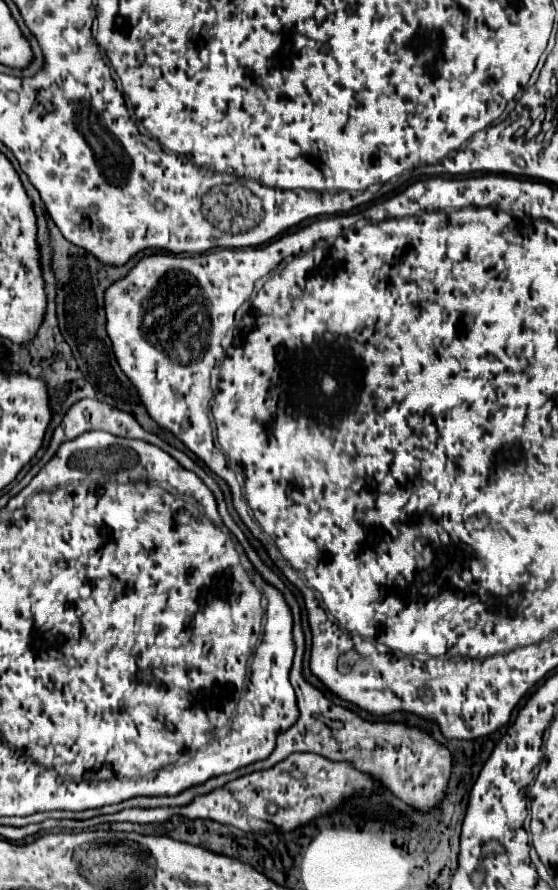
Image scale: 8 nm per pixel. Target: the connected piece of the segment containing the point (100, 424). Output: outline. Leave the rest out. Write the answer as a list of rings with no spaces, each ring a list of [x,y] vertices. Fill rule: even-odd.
[[[83,398],[83,400],[77,400],[67,412],[65,412],[65,416],[63,416],[63,422],[55,428],[55,432],[53,432],[53,438],[51,438],[51,444],[49,444],[49,448],[45,450],[45,454],[43,454],[43,458],[35,464],[35,466],[43,466],[55,452],[57,452],[57,448],[59,448],[59,444],[61,442],[65,442],[65,440],[71,440],[73,436],[79,436],[81,432],[89,432],[89,430],[105,430],[105,432],[111,432],[111,434],[115,434],[115,436],[125,436],[125,438],[141,438],[141,440],[147,440],[147,442],[151,442],[151,444],[157,444],[159,448],[163,448],[165,452],[169,452],[173,458],[177,458],[183,466],[187,466],[187,468],[191,468],[197,476],[201,476],[207,484],[213,484],[213,478],[207,474],[207,470],[203,468],[203,466],[199,466],[195,460],[191,460],[185,452],[181,452],[181,450],[177,450],[177,448],[173,448],[171,444],[167,444],[167,442],[163,442],[157,434],[151,434],[151,432],[147,432],[147,430],[143,430],[141,426],[139,426],[139,422],[137,420],[133,420],[133,416],[129,414],[129,412],[123,412],[123,410],[119,410],[119,408],[113,408],[113,406],[109,406],[109,404],[105,404],[105,402],[99,402],[97,398]]]

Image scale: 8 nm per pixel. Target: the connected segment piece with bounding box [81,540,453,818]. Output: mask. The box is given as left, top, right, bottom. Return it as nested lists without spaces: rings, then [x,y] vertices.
[[[247,540],[241,542],[247,556],[251,558],[253,566],[265,576],[267,582],[271,582],[273,586],[277,586],[285,598],[287,604],[293,612],[293,636],[295,636],[295,660],[293,660],[293,668],[291,668],[291,684],[297,692],[297,704],[301,710],[301,716],[297,720],[297,724],[293,724],[293,728],[285,730],[283,734],[279,734],[277,738],[277,746],[273,750],[273,754],[267,760],[261,760],[257,764],[249,764],[241,770],[231,772],[229,776],[217,776],[213,780],[209,780],[205,786],[193,786],[185,792],[181,792],[175,798],[133,798],[133,800],[125,800],[121,804],[115,806],[103,806],[99,810],[83,810],[81,818],[93,818],[97,814],[113,814],[119,812],[123,808],[131,808],[131,806],[139,806],[139,808],[159,808],[159,806],[185,806],[189,802],[193,802],[197,796],[205,796],[209,792],[213,792],[215,788],[223,788],[227,782],[235,780],[235,774],[241,778],[245,774],[257,772],[257,770],[267,770],[271,766],[275,766],[277,762],[285,760],[289,754],[293,752],[315,752],[321,754],[329,760],[347,760],[353,762],[355,768],[373,774],[375,778],[379,778],[397,798],[401,798],[407,806],[415,808],[421,814],[429,814],[433,808],[437,808],[447,794],[447,784],[453,772],[453,756],[449,752],[447,746],[435,742],[435,738],[431,736],[431,732],[427,732],[425,728],[419,726],[409,726],[405,722],[367,722],[363,720],[357,712],[351,712],[343,706],[337,706],[335,702],[331,702],[321,690],[317,690],[311,682],[305,680],[303,676],[303,654],[305,654],[305,640],[303,640],[303,624],[301,624],[301,608],[297,602],[297,596],[293,592],[293,588],[265,562],[261,560],[261,556],[255,552],[255,548],[251,548],[251,544]]]

